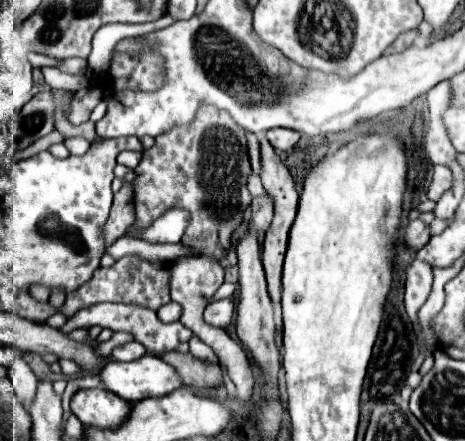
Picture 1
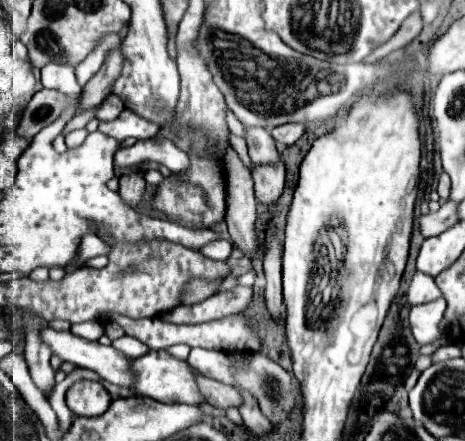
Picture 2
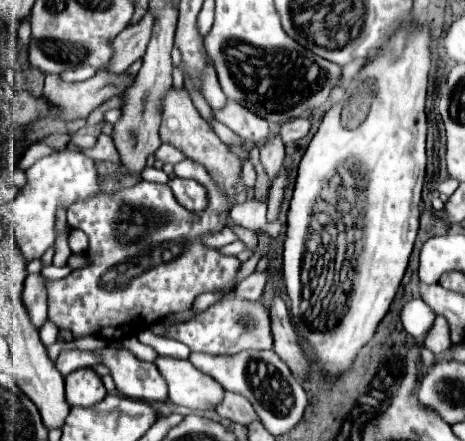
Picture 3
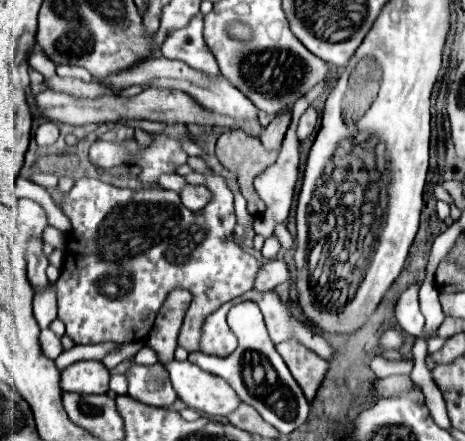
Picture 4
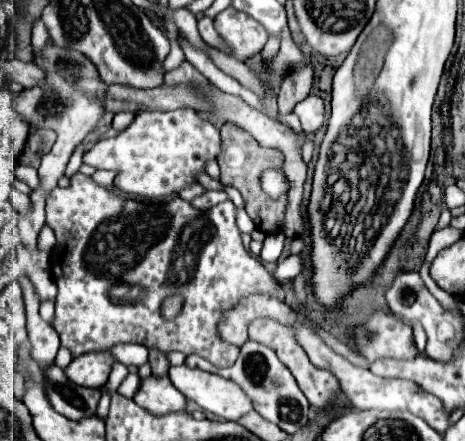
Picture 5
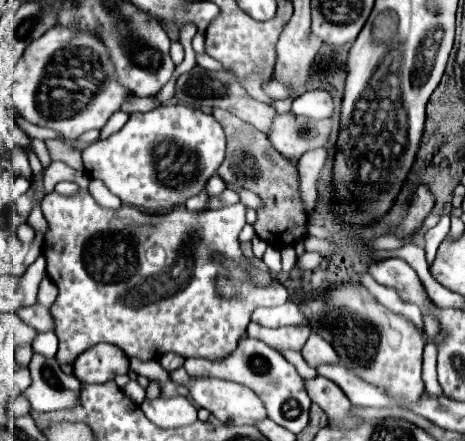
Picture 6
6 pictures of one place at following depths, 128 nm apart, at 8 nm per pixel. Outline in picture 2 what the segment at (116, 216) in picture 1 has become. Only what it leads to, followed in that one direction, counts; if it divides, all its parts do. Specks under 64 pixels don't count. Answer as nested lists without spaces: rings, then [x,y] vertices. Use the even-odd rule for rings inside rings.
[[[130,170],[126,174],[120,176],[120,196],[124,198],[126,204],[130,206],[140,206],[142,204],[142,196],[144,196],[144,188],[146,188],[146,182],[144,182],[144,170]]]

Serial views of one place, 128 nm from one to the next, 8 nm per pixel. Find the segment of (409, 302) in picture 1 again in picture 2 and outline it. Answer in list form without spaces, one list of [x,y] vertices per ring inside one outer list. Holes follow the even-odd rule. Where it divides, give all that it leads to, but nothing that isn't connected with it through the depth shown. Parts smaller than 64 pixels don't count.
[[[416,272],[408,290],[408,300],[410,304],[420,304],[420,302],[432,302],[440,298],[440,288],[436,286],[432,276],[426,276],[422,272]]]

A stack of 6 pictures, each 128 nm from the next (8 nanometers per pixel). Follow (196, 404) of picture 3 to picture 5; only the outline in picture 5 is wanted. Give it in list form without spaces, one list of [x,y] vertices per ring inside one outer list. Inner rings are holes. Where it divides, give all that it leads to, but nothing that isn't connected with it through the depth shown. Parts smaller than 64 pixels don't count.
[[[182,364],[182,366],[172,366],[170,372],[168,372],[168,378],[170,378],[170,382],[188,400],[194,400],[202,410],[212,412],[218,418],[224,418],[224,420],[240,420],[244,414],[248,414],[254,408],[252,406],[252,400],[244,394],[244,390],[238,384],[234,384],[232,380],[226,380],[226,378],[222,378],[218,374],[210,374],[210,372],[204,372],[204,370],[192,370],[186,364]]]

